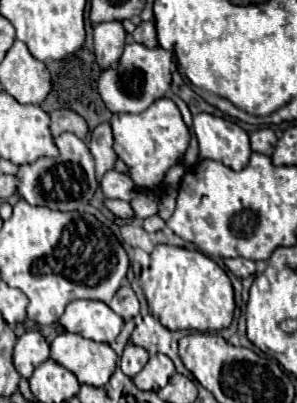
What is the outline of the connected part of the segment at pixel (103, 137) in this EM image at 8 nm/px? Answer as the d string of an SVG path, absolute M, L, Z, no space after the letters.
M108 122L96 126L90 134L90 144L88 144L94 160L96 160L96 174L102 176L104 172L108 172L110 168L114 168L116 162L116 154L112 150L112 134L110 134L110 126Z

